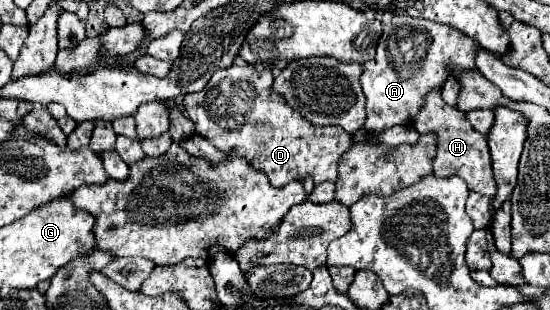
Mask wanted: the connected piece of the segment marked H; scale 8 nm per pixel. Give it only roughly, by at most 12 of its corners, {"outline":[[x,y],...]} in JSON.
{"outline":[[425,97],[413,125],[437,137],[433,175],[493,197],[487,139],[463,111]]}

